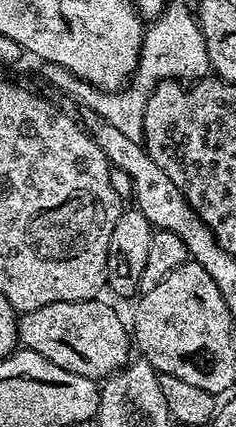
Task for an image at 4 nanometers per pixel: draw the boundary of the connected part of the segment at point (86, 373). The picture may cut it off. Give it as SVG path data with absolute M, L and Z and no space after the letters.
M104 299L46 303L46 307L38 307L38 311L30 311L17 320L16 336L23 348L50 359L50 363L58 363L62 371L93 379L107 379L127 365L134 353L125 318L123 321Z

